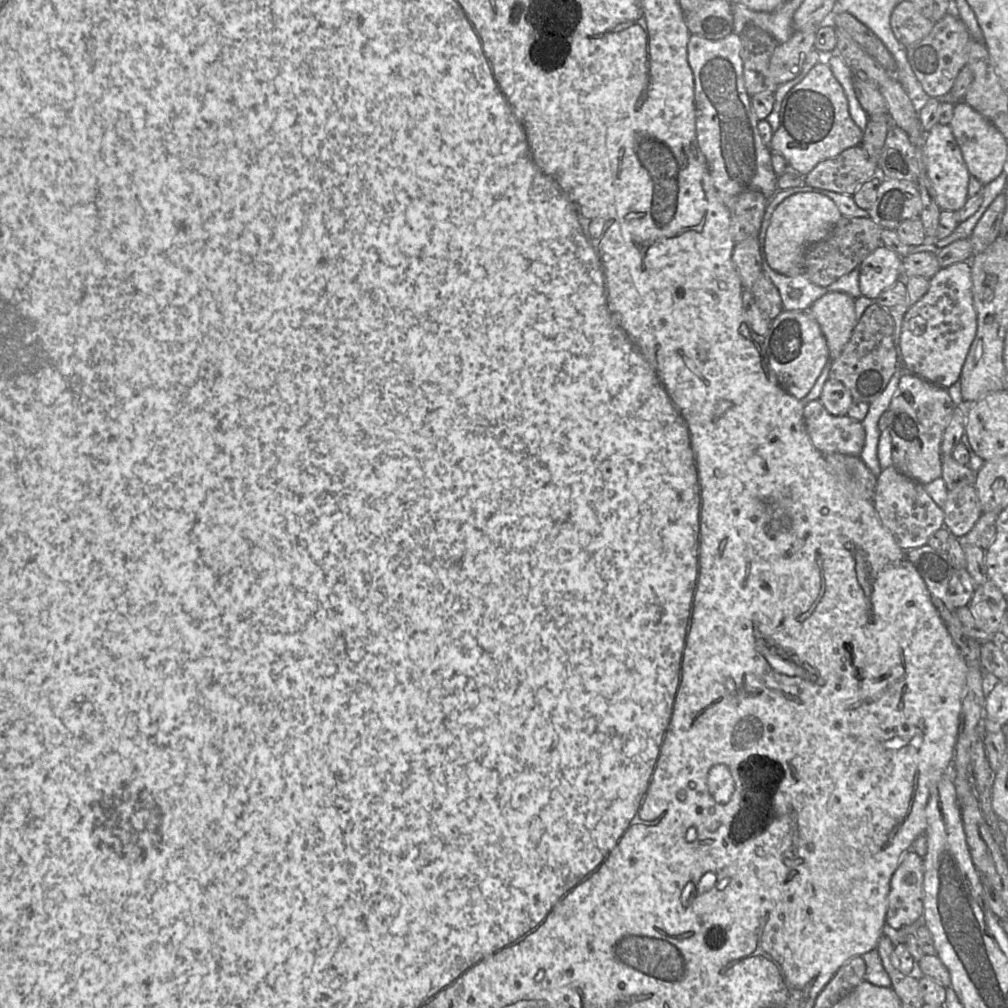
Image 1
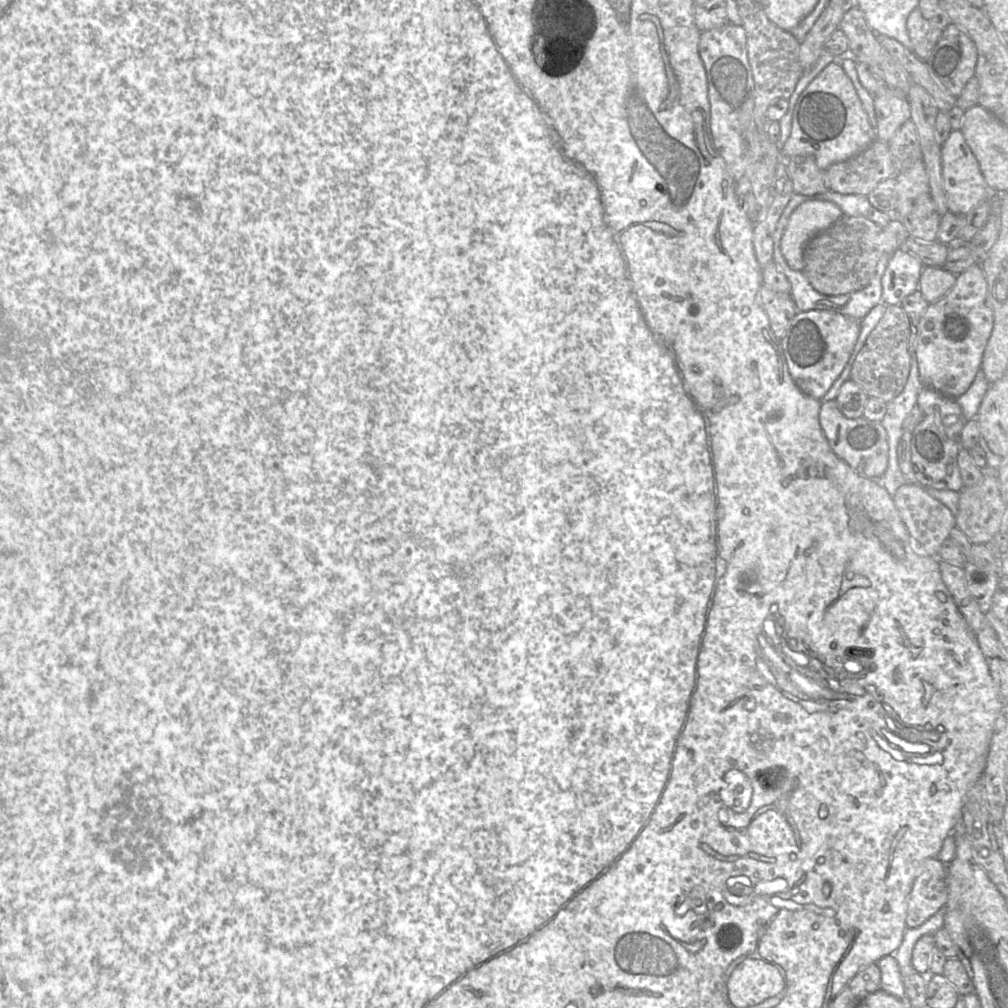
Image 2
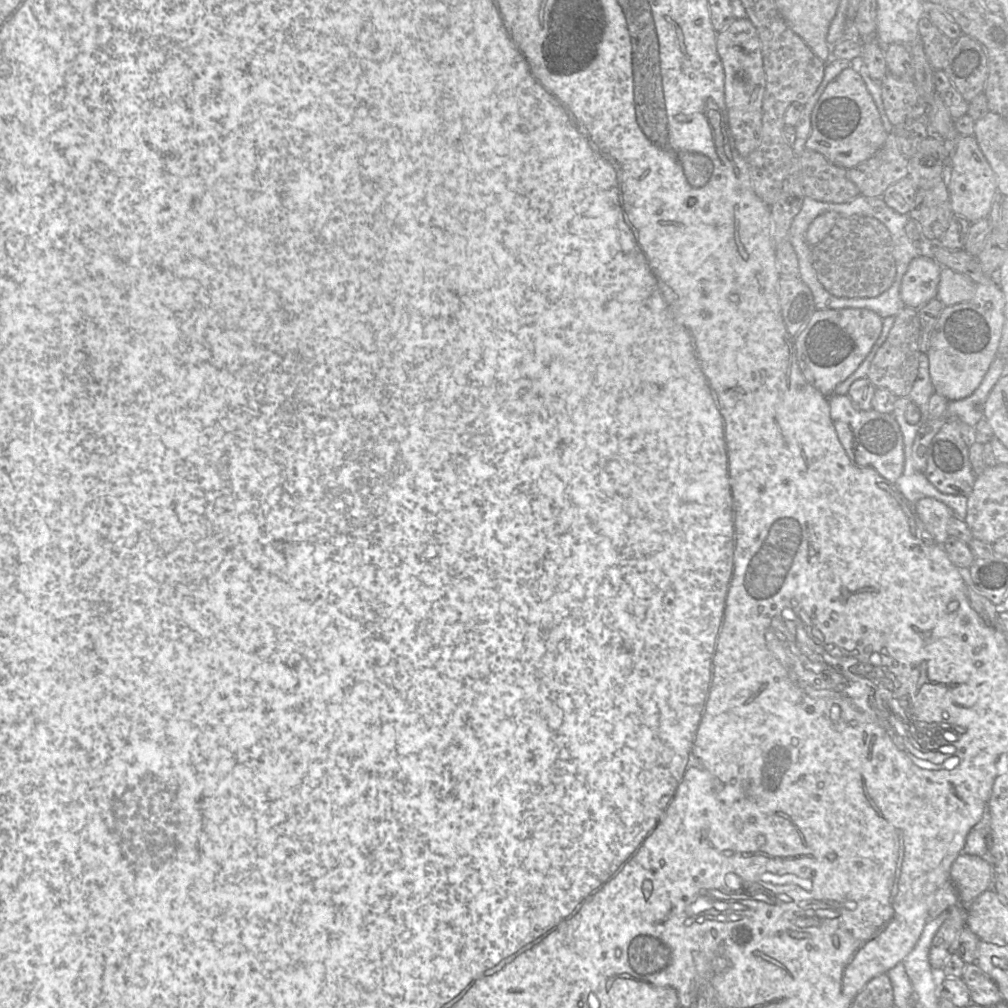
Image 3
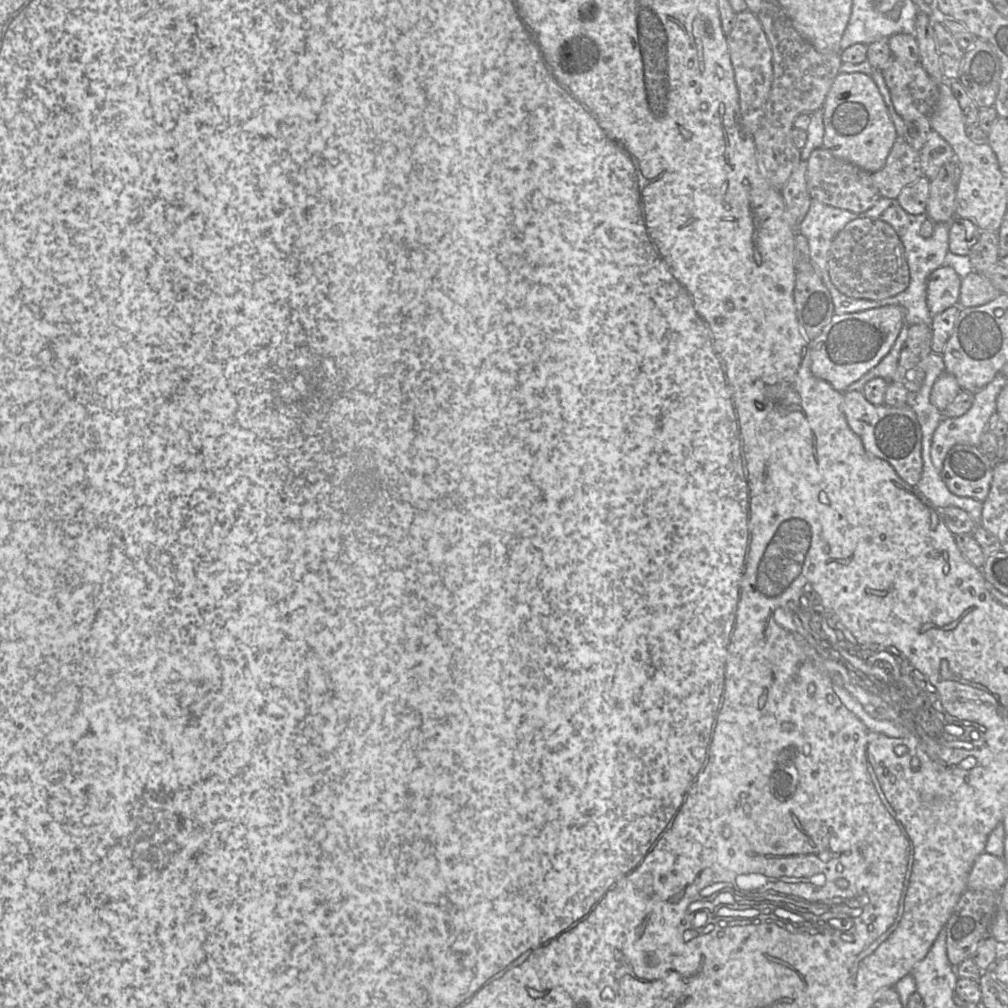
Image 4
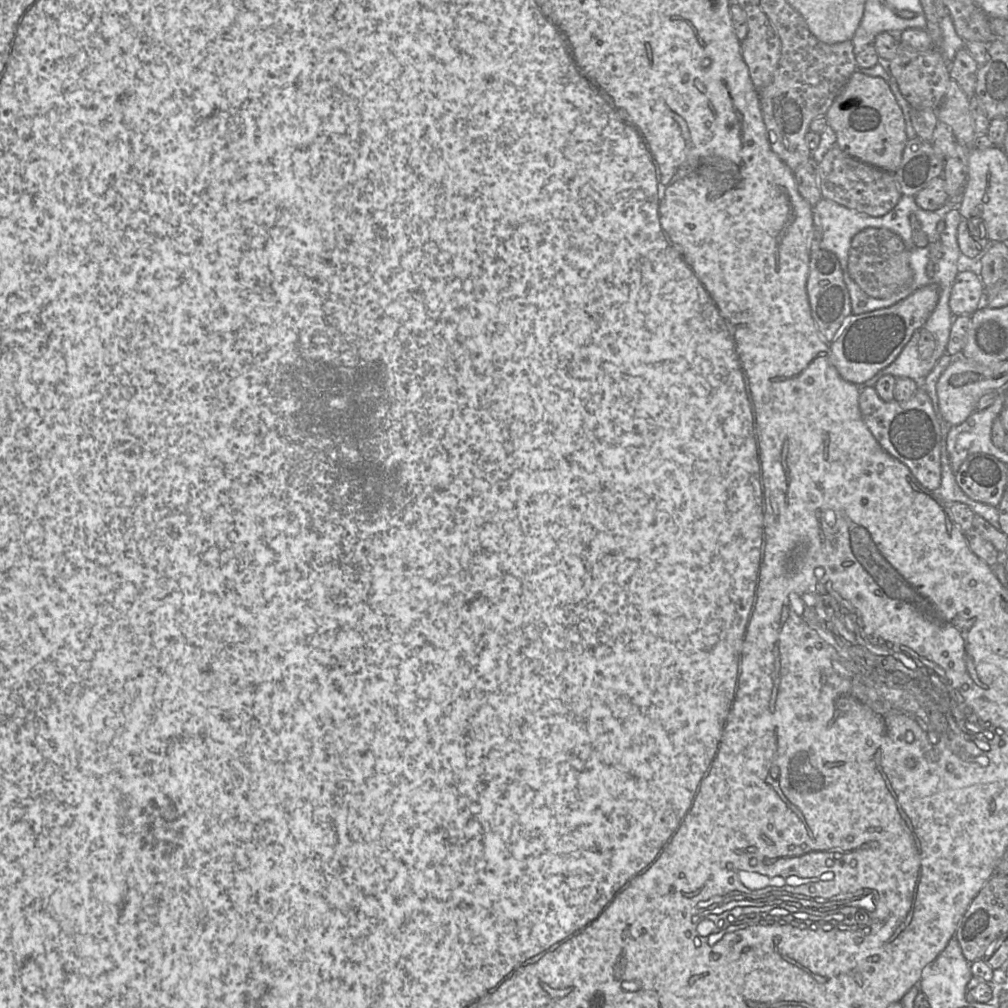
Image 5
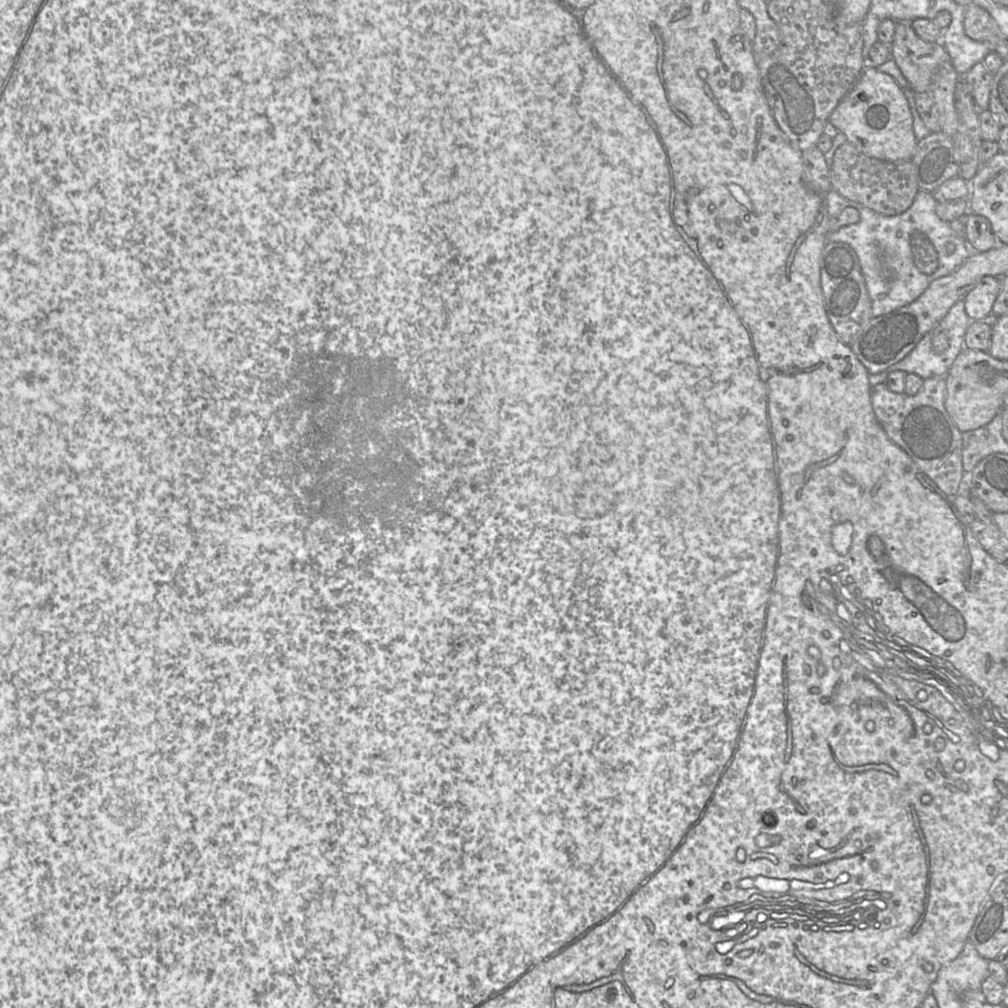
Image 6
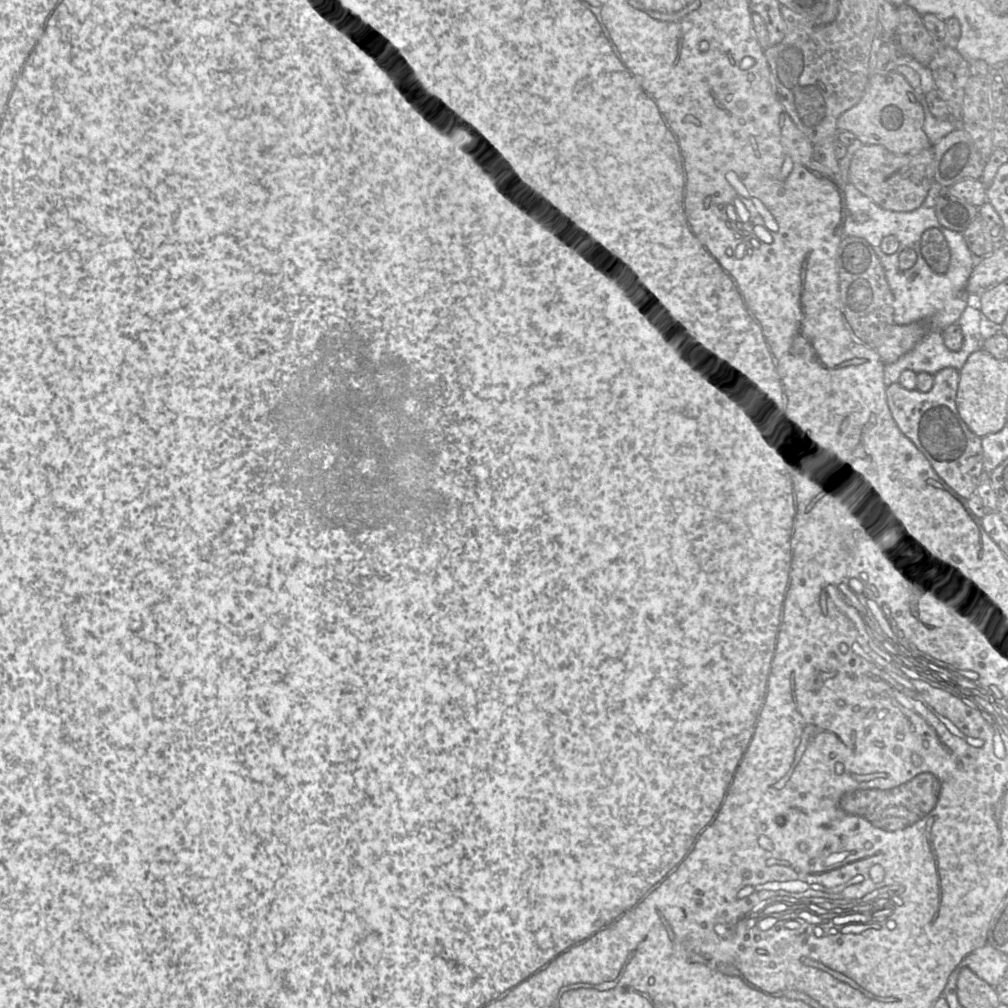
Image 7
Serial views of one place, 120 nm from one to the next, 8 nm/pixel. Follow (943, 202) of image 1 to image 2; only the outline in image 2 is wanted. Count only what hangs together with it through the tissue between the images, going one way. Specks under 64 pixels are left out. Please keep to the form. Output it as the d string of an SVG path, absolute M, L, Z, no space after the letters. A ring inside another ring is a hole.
M952 130L948 139L942 144L941 161L943 188L949 211L964 216L981 202L989 199L990 193L994 193L988 187L979 162L960 130Z

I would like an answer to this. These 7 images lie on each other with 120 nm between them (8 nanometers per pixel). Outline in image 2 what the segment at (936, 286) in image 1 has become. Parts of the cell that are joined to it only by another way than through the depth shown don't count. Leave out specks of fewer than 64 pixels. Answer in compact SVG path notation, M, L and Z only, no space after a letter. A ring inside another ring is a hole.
M976 264L957 275L955 285L945 296L929 304L916 326L914 350L919 377L926 387L951 398L961 396L970 388L994 326L987 295L985 274Z

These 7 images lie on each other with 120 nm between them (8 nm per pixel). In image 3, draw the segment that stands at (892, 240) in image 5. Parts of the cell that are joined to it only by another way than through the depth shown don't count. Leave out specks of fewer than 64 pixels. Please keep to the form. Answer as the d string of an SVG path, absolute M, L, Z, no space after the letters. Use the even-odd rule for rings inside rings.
M868 216L840 217L827 236L812 247L811 257L819 282L837 297L877 297L892 286L896 277L890 231Z

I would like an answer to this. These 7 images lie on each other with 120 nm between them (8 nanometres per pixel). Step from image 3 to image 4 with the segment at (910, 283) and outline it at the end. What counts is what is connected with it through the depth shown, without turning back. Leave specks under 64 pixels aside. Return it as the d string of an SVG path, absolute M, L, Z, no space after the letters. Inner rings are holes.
M948 265L937 268L929 275L926 302L932 315L957 306L961 279L953 267Z

